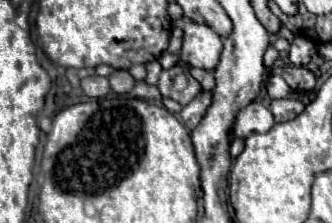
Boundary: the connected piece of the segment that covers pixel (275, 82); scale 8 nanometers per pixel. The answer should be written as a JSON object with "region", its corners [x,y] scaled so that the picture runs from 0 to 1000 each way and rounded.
{"region":[[[816,336],[810,372],[804,372],[804,426],[810,426],[816,444],[852,444],[852,435],[864,435],[870,417],[877,417],[877,408],[870,408],[858,354],[852,354],[846,336]]]}

